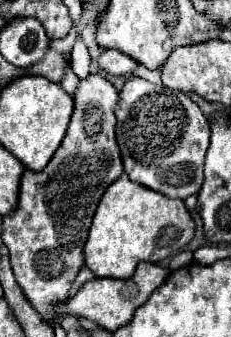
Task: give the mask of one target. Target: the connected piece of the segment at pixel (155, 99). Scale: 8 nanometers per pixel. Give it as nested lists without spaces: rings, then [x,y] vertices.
[[[129,78],[121,90],[121,100],[115,108],[117,114],[117,144],[121,148],[125,172],[139,184],[171,196],[185,200],[199,192],[203,184],[203,162],[209,148],[209,128],[205,126],[205,114],[201,108],[179,90],[167,86],[155,86],[143,78]]]

